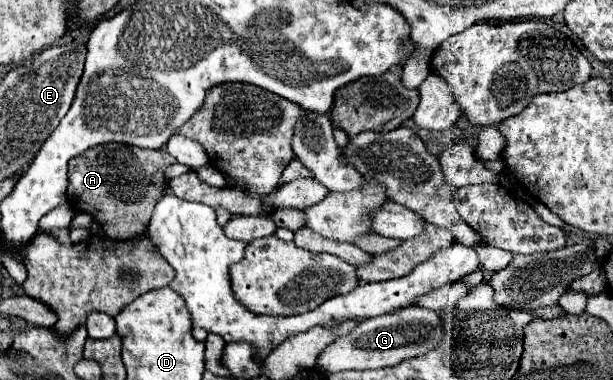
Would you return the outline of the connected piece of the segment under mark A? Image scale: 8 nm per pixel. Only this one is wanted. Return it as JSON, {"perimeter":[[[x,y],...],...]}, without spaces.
{"perimeter":[[[100,144],[84,150],[68,162],[68,204],[78,212],[92,214],[102,224],[102,230],[112,240],[134,240],[142,236],[154,204],[164,196],[164,168],[176,160],[166,150],[144,150],[126,144]]]}

